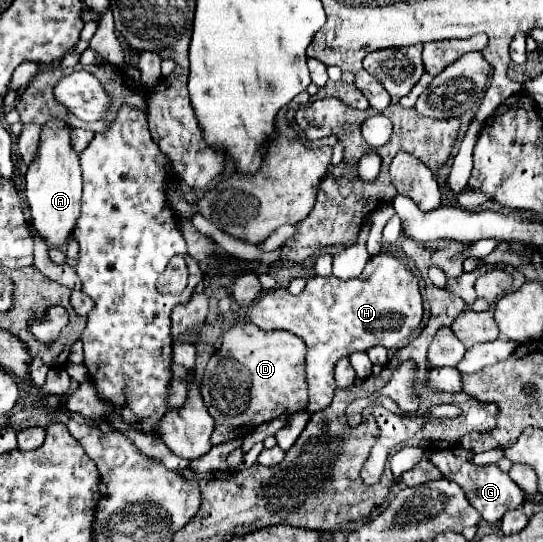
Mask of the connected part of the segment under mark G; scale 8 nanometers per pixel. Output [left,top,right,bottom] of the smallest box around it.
[431,451,525,523]

